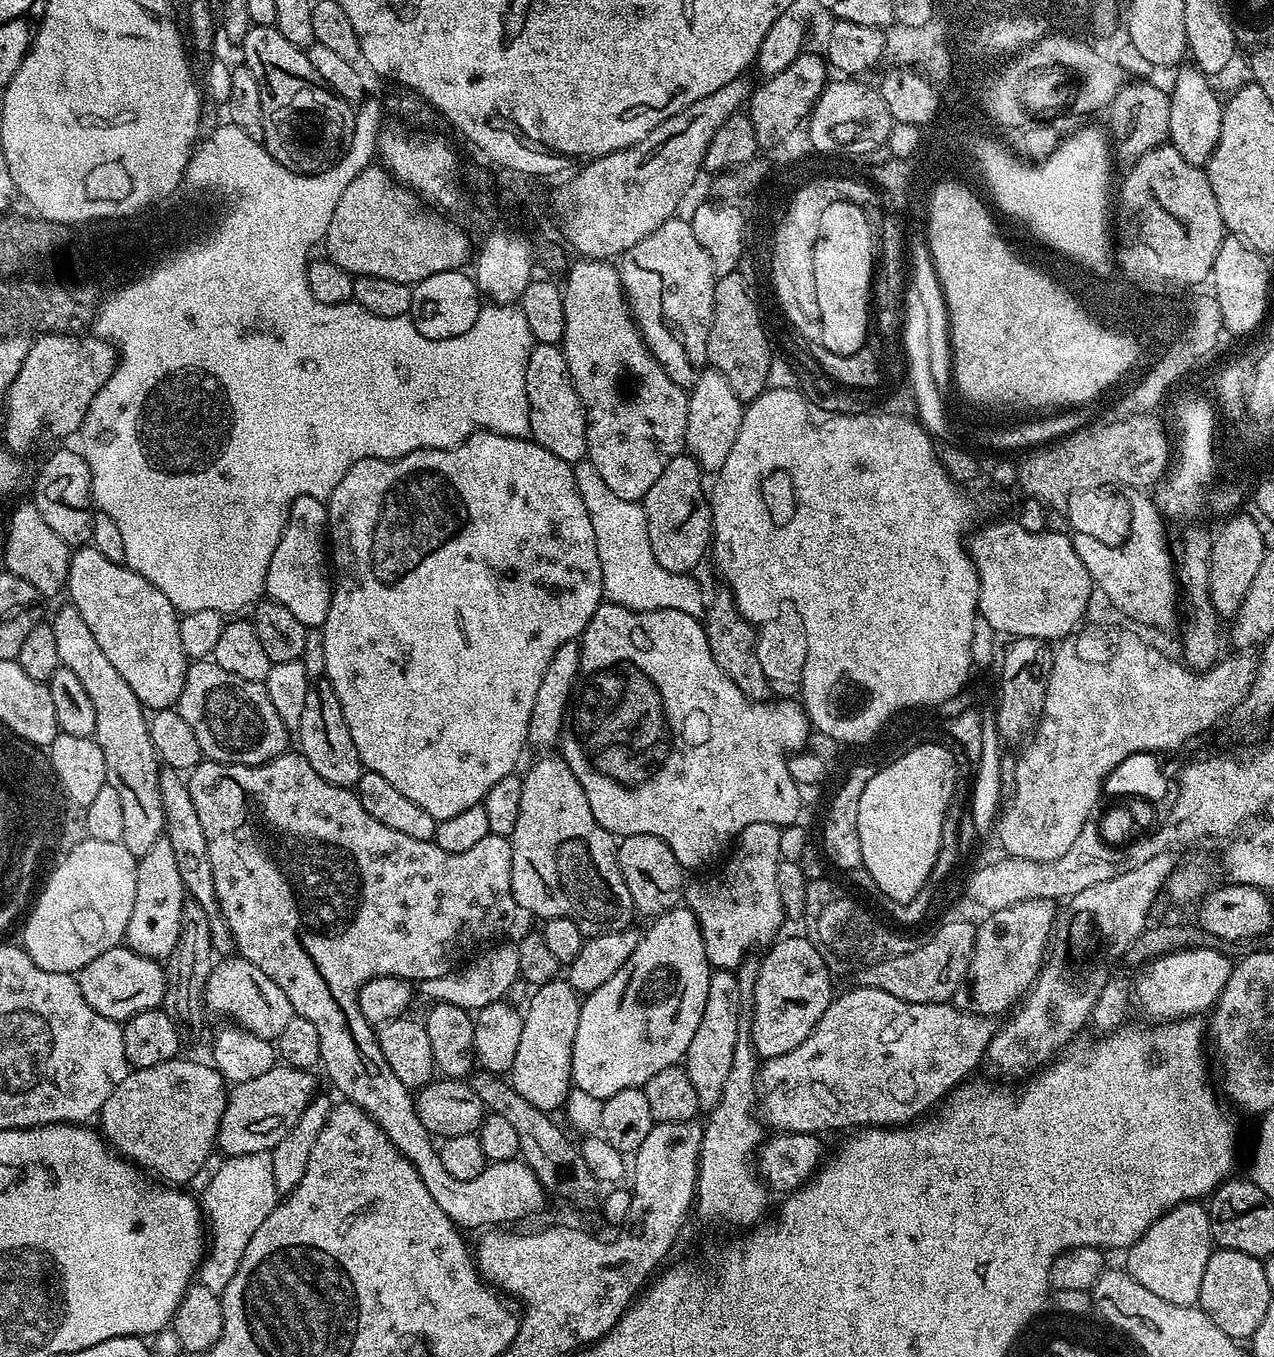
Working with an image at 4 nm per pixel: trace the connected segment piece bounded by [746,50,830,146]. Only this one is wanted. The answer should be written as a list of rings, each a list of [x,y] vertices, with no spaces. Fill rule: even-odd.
[[[811,50],[801,52],[786,70],[767,77],[764,85],[753,91],[747,105],[746,113],[752,120],[753,132],[760,146],[766,144],[779,145],[794,130],[794,126],[808,118],[808,112],[815,106],[822,90],[830,79],[830,65],[823,55]]]

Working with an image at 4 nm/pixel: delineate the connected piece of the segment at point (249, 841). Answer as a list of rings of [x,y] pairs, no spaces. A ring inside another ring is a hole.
[[[296,750],[283,752],[278,758],[265,764],[220,764],[216,760],[204,758],[201,759],[198,767],[187,773],[186,783],[190,790],[190,802],[194,802],[194,811],[198,813],[198,818],[202,822],[202,834],[206,834],[208,861],[210,870],[214,874],[214,894],[220,907],[220,915],[224,917],[226,926],[232,935],[235,951],[254,966],[258,966],[258,970],[262,970],[262,974],[266,974],[266,978],[270,978],[276,983],[278,990],[282,990],[282,994],[286,994],[286,998],[290,998],[290,1006],[295,1015],[307,1018],[317,1028],[318,1042],[322,1046],[322,1058],[320,1059],[322,1072],[332,1079],[333,1086],[344,1095],[341,1097],[347,1103],[360,1107],[384,1131],[388,1141],[406,1157],[414,1166],[414,1170],[418,1170],[418,1178],[422,1178],[422,1183],[426,1186],[426,1190],[430,1190],[434,1202],[438,1202],[438,1206],[442,1206],[442,1210],[446,1210],[446,1214],[456,1223],[457,1228],[488,1230],[493,1226],[509,1225],[506,1223],[510,1220],[524,1220],[527,1216],[542,1211],[544,1197],[546,1197],[545,1188],[535,1176],[535,1168],[523,1159],[515,1158],[510,1161],[489,1163],[488,1167],[482,1170],[482,1174],[478,1174],[478,1178],[469,1180],[453,1178],[447,1173],[446,1166],[442,1166],[439,1147],[433,1144],[432,1148],[433,1137],[426,1130],[426,1126],[422,1126],[422,1122],[418,1118],[413,1093],[406,1086],[402,1086],[402,1081],[394,1074],[394,1070],[390,1070],[390,1062],[386,1062],[386,1054],[382,1054],[382,1046],[378,1046],[377,1029],[370,1022],[366,1022],[366,1018],[362,1018],[362,1010],[358,1006],[361,986],[374,978],[400,976],[409,982],[438,978],[447,972],[455,972],[458,965],[467,961],[477,950],[507,937],[504,935],[511,930],[512,919],[518,915],[510,886],[511,839],[490,834],[486,838],[482,838],[482,842],[477,842],[472,849],[462,850],[462,854],[450,854],[431,840],[409,838],[407,834],[401,834],[399,830],[390,830],[390,826],[382,826],[382,822],[378,822],[378,818],[366,814],[362,802],[356,797],[353,789],[334,786],[330,782],[326,782],[322,778],[322,774],[318,774],[318,770],[314,770],[314,766],[310,766],[306,757],[301,756]]]

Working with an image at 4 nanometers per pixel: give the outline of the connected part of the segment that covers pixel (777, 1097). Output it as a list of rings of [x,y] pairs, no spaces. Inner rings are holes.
[[[863,986],[855,987],[850,989],[849,992],[842,993],[841,996],[839,993],[833,999],[832,1005],[826,1010],[826,1014],[822,1014],[822,1018],[814,1026],[814,1030],[808,1035],[806,1042],[802,1042],[802,1046],[794,1046],[794,1050],[790,1050],[781,1056],[767,1057],[761,1063],[756,1081],[758,1112],[762,1117],[763,1123],[769,1129],[775,1130],[777,1133],[811,1132],[813,1134],[824,1134],[827,1128],[848,1128],[847,1130],[852,1130],[856,1127],[861,1129],[869,1126],[907,1125],[909,1122],[915,1121],[918,1117],[927,1113],[924,1111],[931,1104],[937,1103],[936,1105],[939,1105],[953,1088],[971,1077],[968,1075],[979,1066],[980,1060],[982,1064],[988,1050],[988,1043],[996,1035],[998,1024],[993,1017],[974,1016],[971,1012],[965,1012],[963,1008],[955,1003],[911,1004],[910,1002],[902,1002],[898,998],[894,998],[894,994],[890,994],[886,990],[865,988]]]

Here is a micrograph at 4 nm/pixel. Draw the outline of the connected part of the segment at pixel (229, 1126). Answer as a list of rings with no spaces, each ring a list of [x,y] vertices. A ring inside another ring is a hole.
[[[277,1066],[266,1070],[258,1078],[250,1078],[250,1082],[235,1085],[228,1093],[226,1108],[216,1134],[216,1148],[225,1157],[257,1154],[276,1148],[290,1130],[302,1118],[302,1110],[317,1095],[315,1075],[304,1072],[301,1068]]]

